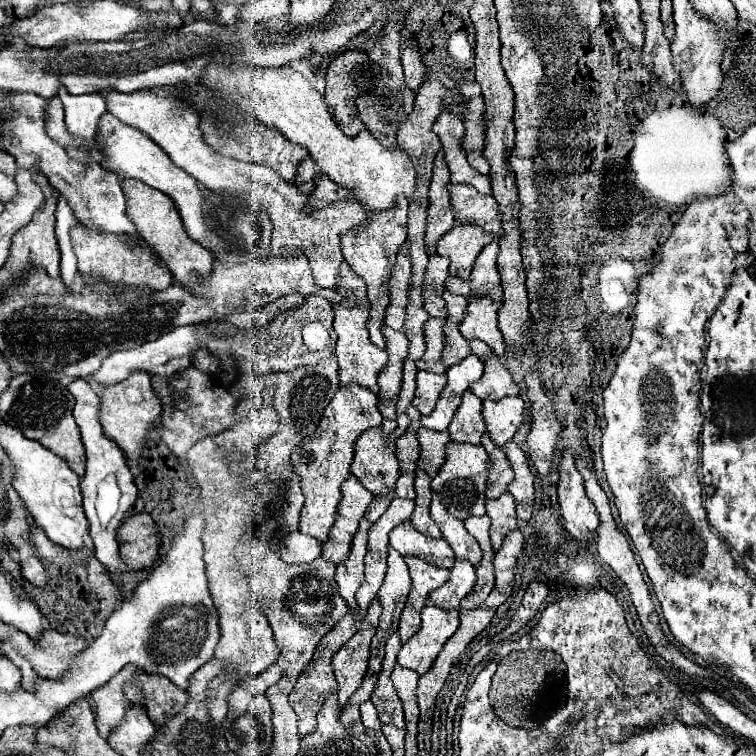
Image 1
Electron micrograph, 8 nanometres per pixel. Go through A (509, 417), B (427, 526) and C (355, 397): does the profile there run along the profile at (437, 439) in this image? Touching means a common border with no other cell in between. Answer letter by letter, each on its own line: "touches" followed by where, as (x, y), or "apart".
A: apart
B: touches (425, 471)
C: apart

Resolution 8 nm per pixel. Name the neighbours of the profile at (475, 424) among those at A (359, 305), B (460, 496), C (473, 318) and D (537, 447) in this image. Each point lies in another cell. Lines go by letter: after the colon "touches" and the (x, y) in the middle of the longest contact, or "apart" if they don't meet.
A: apart
B: touches (464, 443)
C: apart
D: apart

